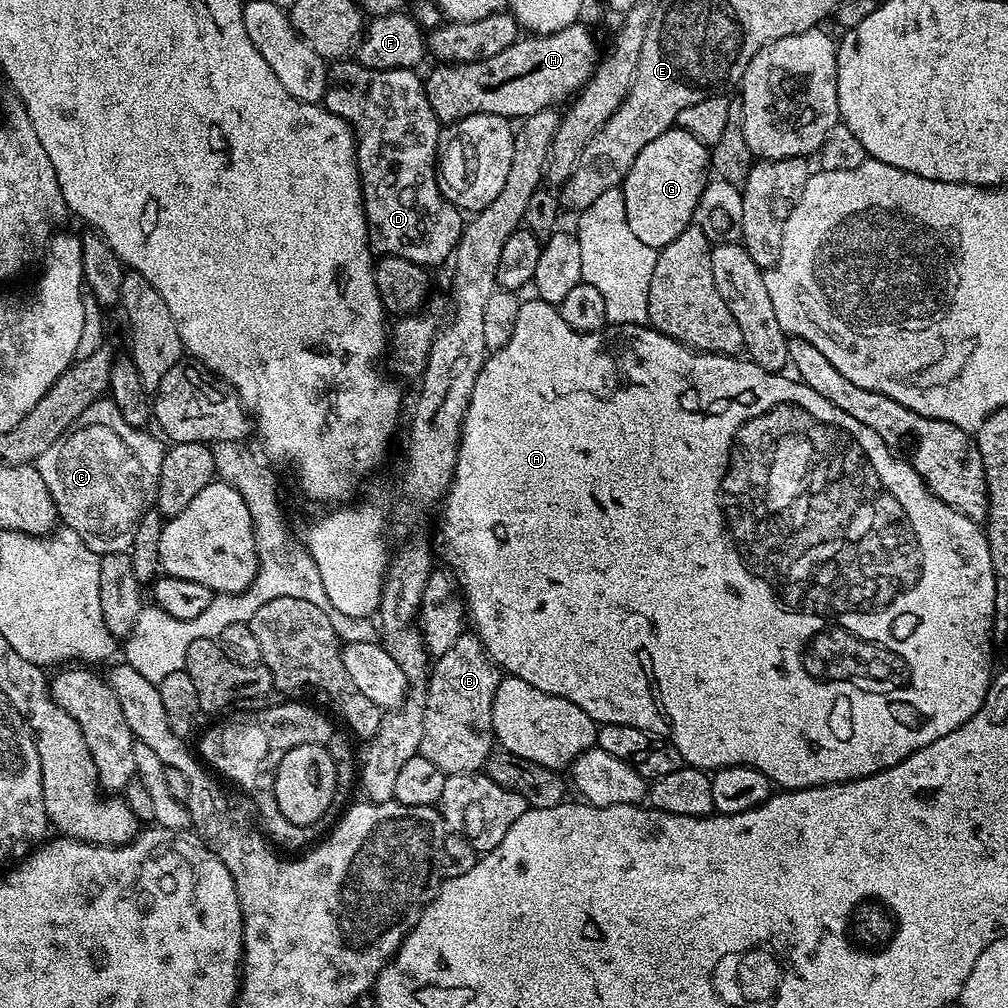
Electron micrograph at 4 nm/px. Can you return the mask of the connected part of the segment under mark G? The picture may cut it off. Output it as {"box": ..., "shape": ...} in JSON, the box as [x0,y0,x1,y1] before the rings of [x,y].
{"box":[622,126,710,250],"shape":[[[675,126],[642,148],[622,185],[630,230],[646,246],[657,250],[674,240],[693,221],[696,206],[710,174],[707,145]]]}

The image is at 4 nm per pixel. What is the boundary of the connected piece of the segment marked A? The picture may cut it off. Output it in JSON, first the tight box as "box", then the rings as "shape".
{"box":[440,298,996,790],"shape":[[[539,298],[531,299],[521,303],[510,340],[504,348],[493,351],[485,359],[478,382],[474,382],[474,394],[462,422],[460,444],[456,447],[452,485],[444,493],[442,501],[444,521],[440,524],[440,536],[444,539],[444,552],[448,555],[447,567],[454,573],[462,589],[467,619],[476,627],[473,628],[475,635],[480,637],[493,664],[507,675],[522,678],[522,682],[530,682],[530,686],[546,694],[574,702],[574,706],[586,710],[588,717],[597,725],[625,724],[652,732],[655,736],[665,736],[671,744],[678,746],[678,754],[682,754],[685,765],[715,770],[745,764],[754,770],[762,770],[762,774],[766,774],[773,785],[784,790],[846,784],[849,780],[860,780],[881,772],[922,750],[922,746],[930,746],[930,742],[958,730],[958,726],[978,714],[994,675],[992,623],[996,609],[996,571],[990,562],[990,546],[985,529],[977,521],[966,518],[966,514],[939,500],[925,486],[922,477],[903,458],[890,451],[882,438],[870,430],[870,426],[862,426],[862,422],[857,422],[855,418],[850,418],[850,414],[838,410],[838,406],[826,402],[822,394],[810,390],[810,386],[800,383],[799,379],[787,380],[787,375],[762,370],[747,358],[715,356],[713,352],[685,348],[674,338],[642,324],[618,324],[605,327],[602,332],[575,332],[566,326],[566,322],[562,322],[557,305],[547,304]]]}

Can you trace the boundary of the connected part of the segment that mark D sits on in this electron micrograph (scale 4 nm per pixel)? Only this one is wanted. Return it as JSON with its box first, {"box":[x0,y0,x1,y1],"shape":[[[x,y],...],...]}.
{"box":[323,58,466,270],"shape":[[[341,58],[328,68],[328,84],[324,87],[323,107],[332,112],[335,116],[341,116],[352,128],[352,134],[356,137],[356,169],[360,171],[360,193],[364,199],[364,217],[368,227],[368,243],[376,254],[385,256],[397,256],[406,258],[406,262],[419,264],[425,270],[433,270],[440,263],[453,259],[456,243],[464,233],[466,216],[461,209],[454,207],[450,201],[442,194],[440,181],[438,179],[438,145],[440,143],[440,133],[442,125],[434,114],[428,98],[428,90],[423,79],[416,77],[417,73],[410,68],[395,68],[394,70],[374,70],[361,64],[357,64],[355,59]]]}

